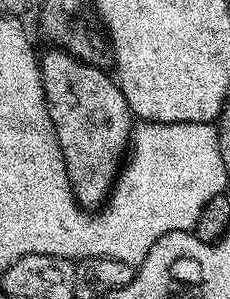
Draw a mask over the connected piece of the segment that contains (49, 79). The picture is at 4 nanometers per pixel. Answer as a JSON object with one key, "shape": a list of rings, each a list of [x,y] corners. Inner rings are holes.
{"shape":[[[49,49],[40,56],[40,70],[43,75],[46,107],[50,113],[51,125],[57,134],[59,147],[66,162],[67,173],[73,186],[74,196],[85,209],[97,209],[108,200],[114,182],[123,166],[127,148],[135,126],[135,116],[129,110],[117,80],[108,71],[88,67],[74,55],[60,49]]]}

